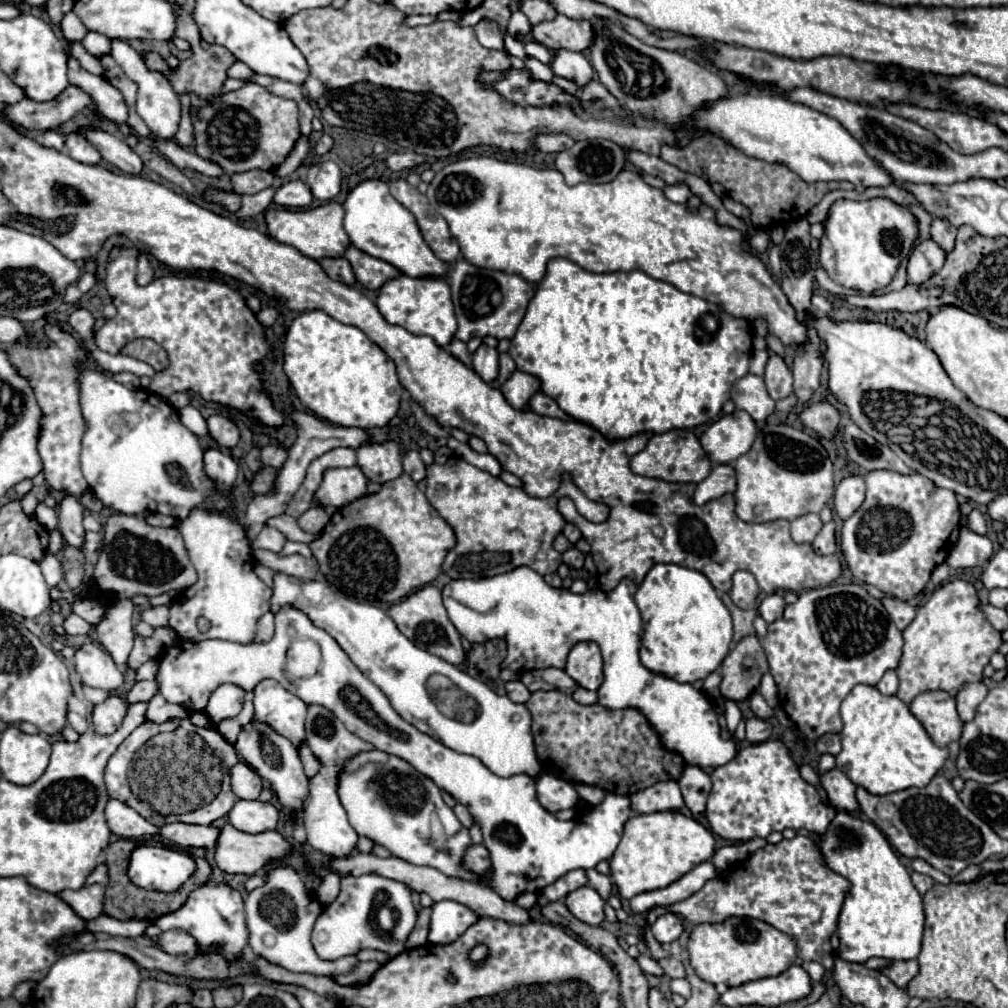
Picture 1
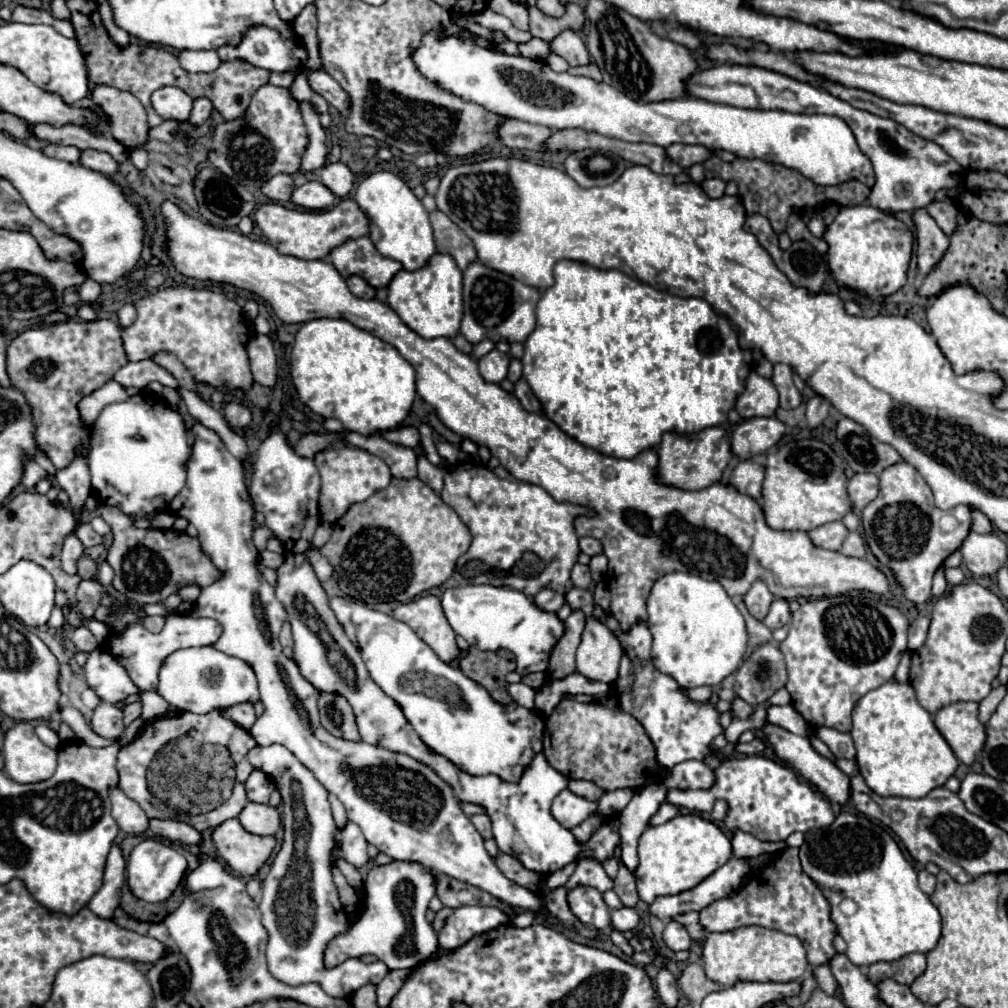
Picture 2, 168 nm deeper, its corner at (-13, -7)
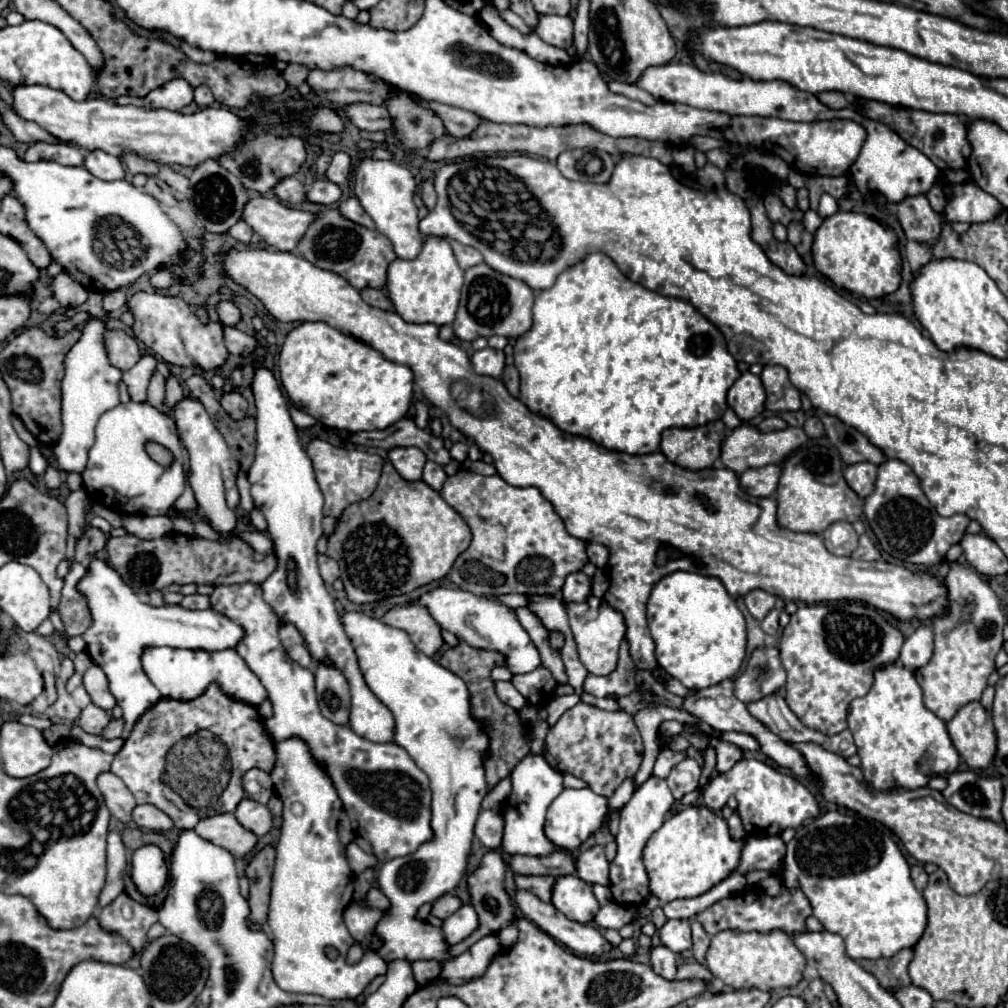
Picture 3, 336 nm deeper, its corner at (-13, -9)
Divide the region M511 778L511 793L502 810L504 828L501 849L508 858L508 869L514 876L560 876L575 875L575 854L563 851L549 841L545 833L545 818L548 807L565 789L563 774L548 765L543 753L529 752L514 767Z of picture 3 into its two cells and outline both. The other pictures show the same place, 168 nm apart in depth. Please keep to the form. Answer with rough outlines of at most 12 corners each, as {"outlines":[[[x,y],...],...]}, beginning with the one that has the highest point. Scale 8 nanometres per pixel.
{"outlines":[[[543,753],[514,767],[502,810],[504,856],[563,852],[545,833],[565,789]],[[575,854],[509,856],[514,876],[575,875]]]}

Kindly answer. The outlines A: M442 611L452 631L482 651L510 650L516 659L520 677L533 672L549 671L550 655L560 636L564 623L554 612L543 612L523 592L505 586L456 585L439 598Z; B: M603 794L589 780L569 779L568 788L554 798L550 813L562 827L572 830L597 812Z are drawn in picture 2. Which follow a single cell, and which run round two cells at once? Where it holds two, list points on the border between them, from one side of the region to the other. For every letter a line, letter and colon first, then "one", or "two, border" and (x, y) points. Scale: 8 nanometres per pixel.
A: one
B: two, border (567, 788), (577, 795), (598, 801)

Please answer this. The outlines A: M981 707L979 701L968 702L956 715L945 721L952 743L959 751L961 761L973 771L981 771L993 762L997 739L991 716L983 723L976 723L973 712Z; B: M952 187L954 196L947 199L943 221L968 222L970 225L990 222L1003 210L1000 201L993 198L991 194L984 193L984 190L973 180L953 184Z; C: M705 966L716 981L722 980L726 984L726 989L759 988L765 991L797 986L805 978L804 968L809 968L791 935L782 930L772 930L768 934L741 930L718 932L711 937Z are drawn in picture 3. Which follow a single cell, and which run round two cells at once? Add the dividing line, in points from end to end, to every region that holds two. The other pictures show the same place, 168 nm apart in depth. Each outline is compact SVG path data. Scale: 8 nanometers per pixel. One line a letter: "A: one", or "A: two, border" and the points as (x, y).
A: one
B: one
C: one

